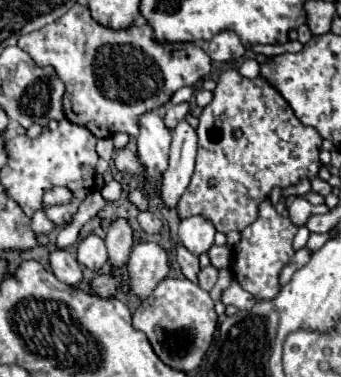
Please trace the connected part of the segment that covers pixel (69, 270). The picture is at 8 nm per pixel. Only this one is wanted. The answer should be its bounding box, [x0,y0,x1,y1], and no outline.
[48,250,82,286]

